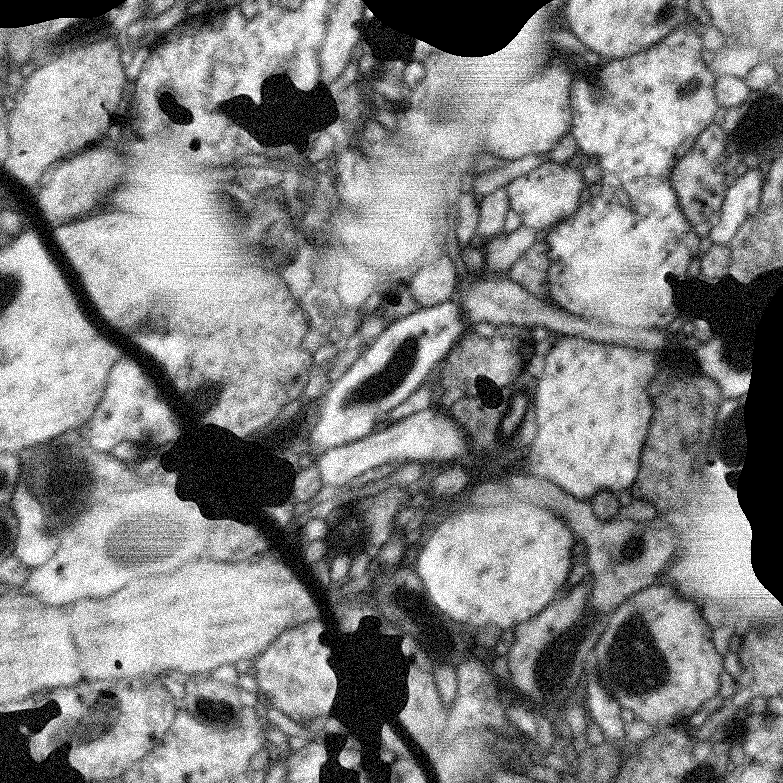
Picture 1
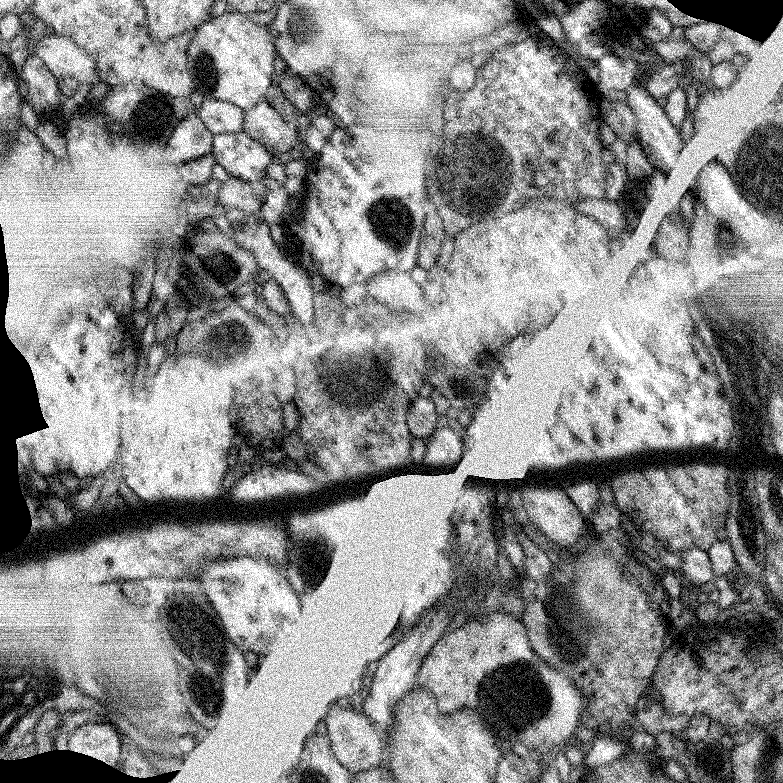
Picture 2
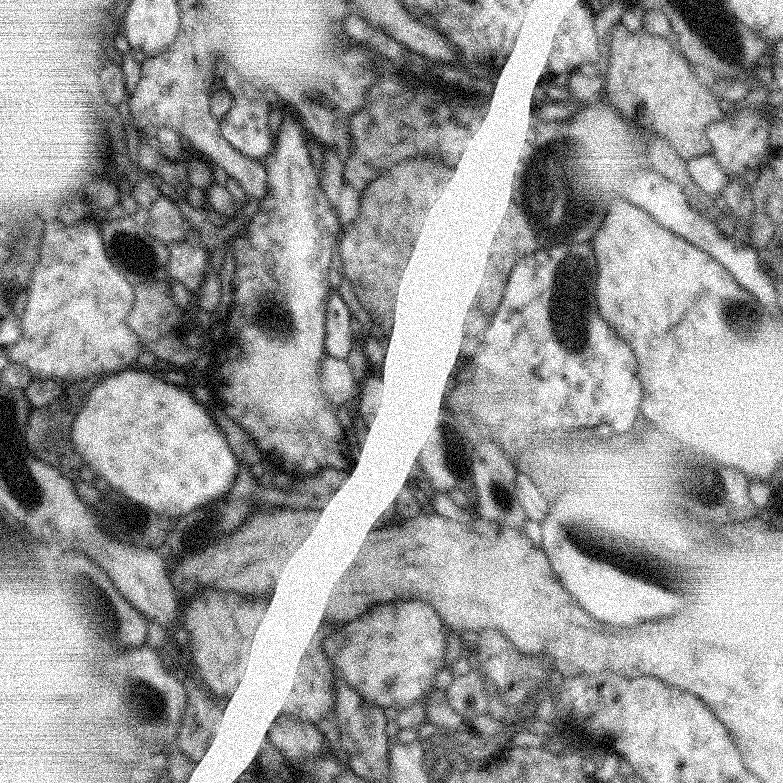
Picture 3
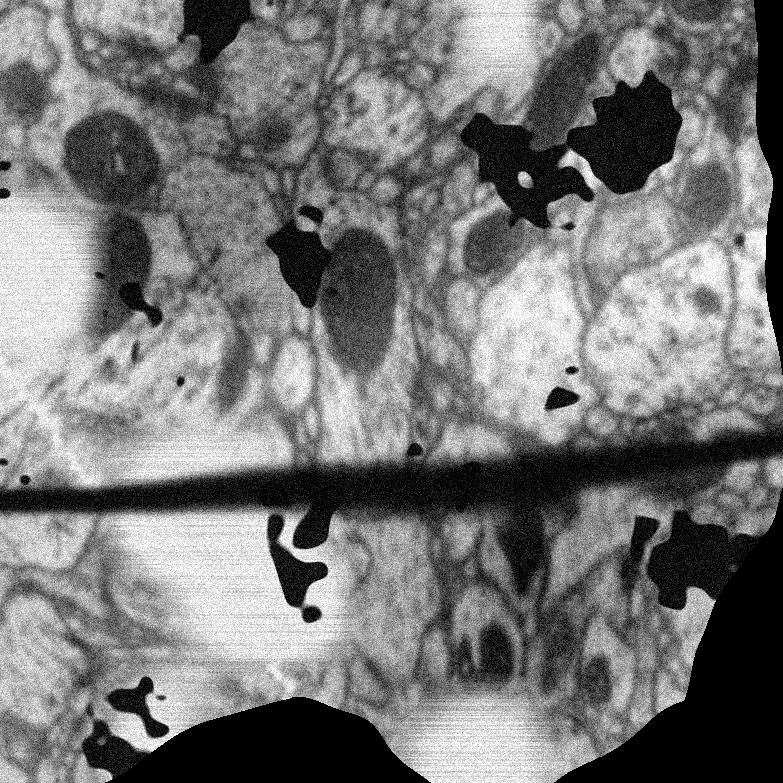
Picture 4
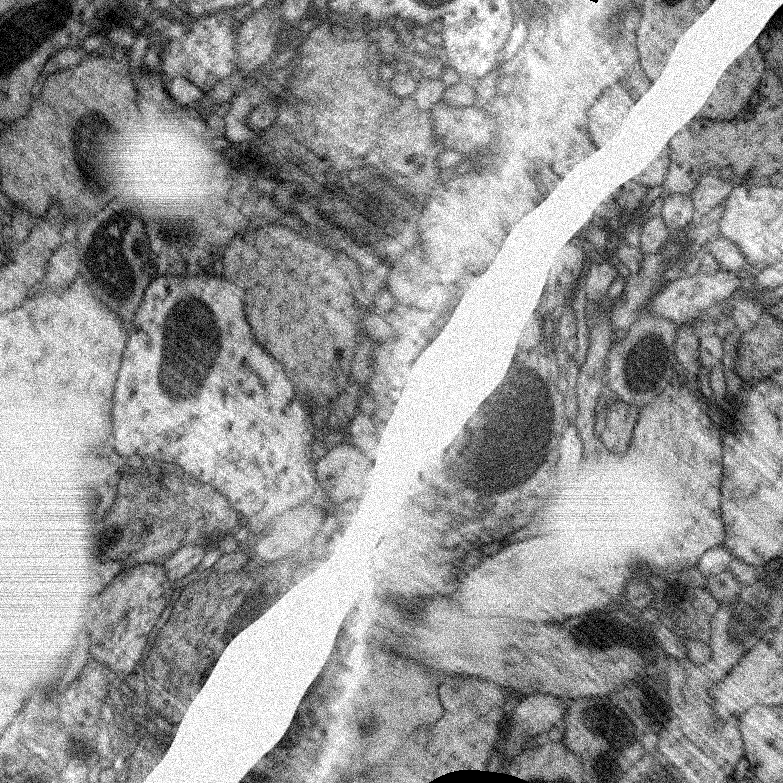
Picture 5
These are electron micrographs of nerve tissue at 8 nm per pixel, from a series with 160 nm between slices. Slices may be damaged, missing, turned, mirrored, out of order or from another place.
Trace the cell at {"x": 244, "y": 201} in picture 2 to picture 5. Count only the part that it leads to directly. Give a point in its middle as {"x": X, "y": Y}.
{"x": 598, "y": 280}

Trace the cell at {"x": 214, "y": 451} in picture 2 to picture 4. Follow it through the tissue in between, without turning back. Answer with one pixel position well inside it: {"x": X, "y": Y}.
{"x": 526, "y": 371}

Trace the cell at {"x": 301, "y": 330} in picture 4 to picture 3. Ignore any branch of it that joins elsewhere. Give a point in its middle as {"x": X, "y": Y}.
{"x": 338, "y": 339}

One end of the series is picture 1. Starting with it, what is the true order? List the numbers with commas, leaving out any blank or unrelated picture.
1, 3, 4, 5, 2

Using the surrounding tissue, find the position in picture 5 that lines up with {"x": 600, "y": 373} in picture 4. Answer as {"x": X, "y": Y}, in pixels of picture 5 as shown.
{"x": 739, "y": 502}

